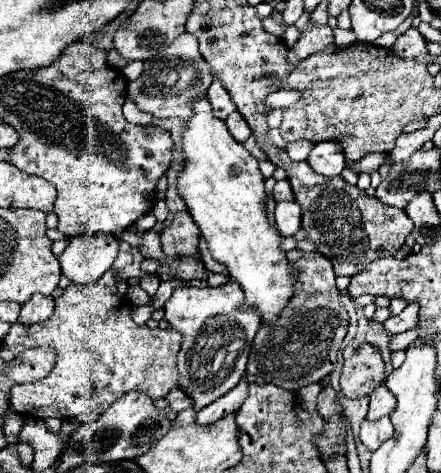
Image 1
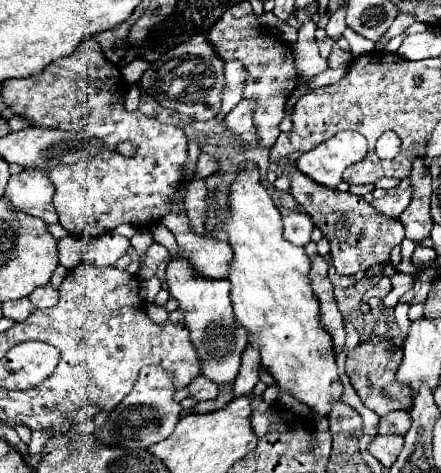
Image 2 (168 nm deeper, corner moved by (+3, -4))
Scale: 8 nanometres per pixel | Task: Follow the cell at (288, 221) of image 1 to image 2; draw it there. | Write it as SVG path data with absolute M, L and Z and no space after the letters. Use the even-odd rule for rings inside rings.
M299 211L283 213L283 237L295 245L307 245L313 231L311 217Z

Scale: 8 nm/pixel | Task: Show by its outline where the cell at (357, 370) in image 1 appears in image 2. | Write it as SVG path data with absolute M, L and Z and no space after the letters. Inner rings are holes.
M373 335L347 353L347 377L351 379L351 385L357 391L359 399L365 403L365 407L373 409L377 415L387 415L389 411L407 409L411 405L411 391L395 383L395 371L401 365L401 359L403 349L393 347L383 335Z

